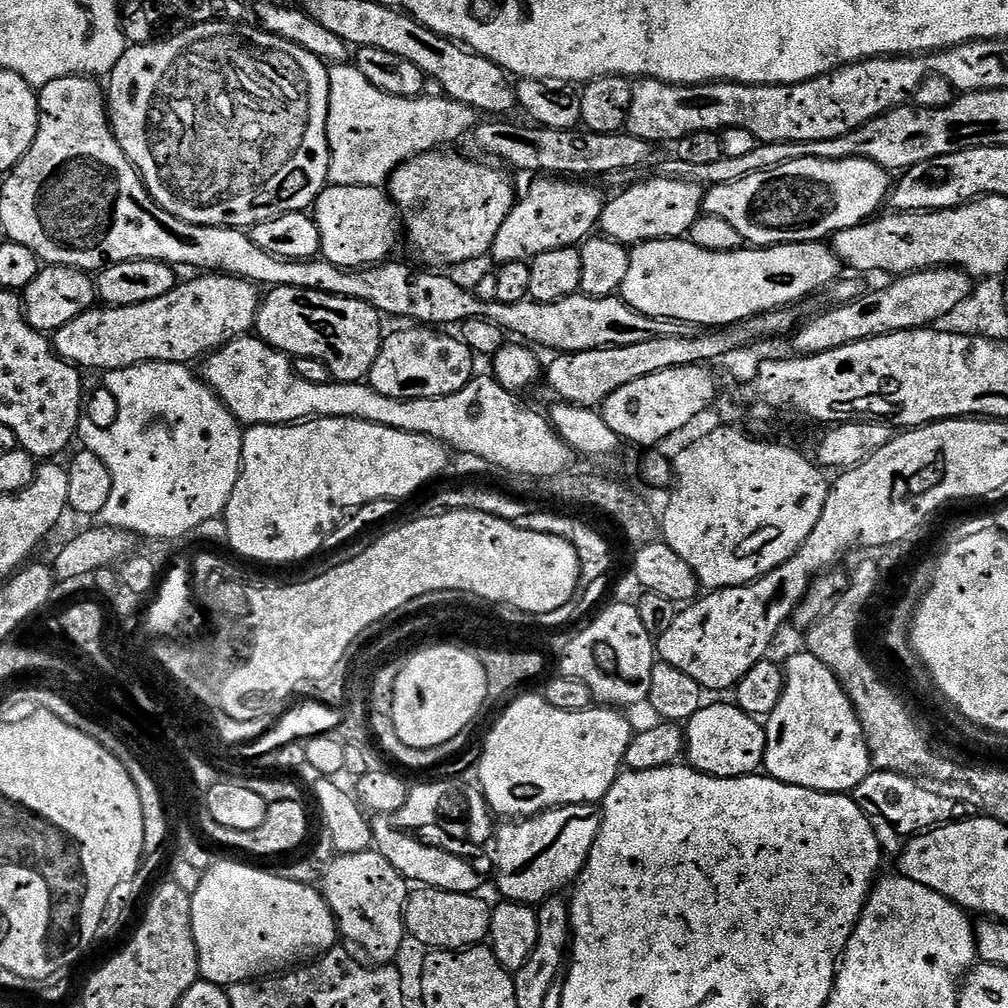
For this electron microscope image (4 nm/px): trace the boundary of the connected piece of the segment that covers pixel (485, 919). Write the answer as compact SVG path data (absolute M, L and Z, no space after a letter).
M417 887L409 895L408 905L404 907L404 926L409 937L412 936L428 950L463 950L483 945L492 930L492 908L479 895L471 892L447 892L441 888Z

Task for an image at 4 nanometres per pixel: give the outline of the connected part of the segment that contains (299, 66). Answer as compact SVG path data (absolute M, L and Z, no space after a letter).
M216 20L185 28L185 32L180 32L177 36L169 35L150 44L129 46L106 80L106 103L108 118L112 121L112 133L118 138L118 146L122 146L126 158L143 178L146 190L152 195L154 202L162 206L162 210L174 214L174 218L182 218L182 222L241 230L250 230L255 224L272 220L287 212L308 212L329 183L329 65L310 54L310 50L302 50L302 46L294 46L294 42L286 42L286 38L270 34L259 26Z

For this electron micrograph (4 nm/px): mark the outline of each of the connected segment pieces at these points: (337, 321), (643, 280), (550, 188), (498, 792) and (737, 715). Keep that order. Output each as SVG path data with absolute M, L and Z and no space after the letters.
M273 288L260 301L256 315L255 335L265 340L272 348L277 348L292 358L318 358L330 370L333 381L341 384L355 384L363 381L378 358L382 343L380 332L381 313L374 306L361 300L345 296L331 296L318 290L298 290L297 288Z
M677 238L674 240L651 240L646 244L637 244L631 249L630 270L626 273L626 282L622 282L619 295L634 310L638 310L646 318L653 321L659 320L681 320L684 324L705 324L705 329L720 330L725 326L743 324L752 316L762 316L765 312L774 312L778 308L796 306L799 300L804 300L807 296L812 296L815 292L820 292L823 288L831 289L833 285L841 279L842 265L840 259L832 253L831 247L827 243L817 242L814 244L775 244L772 248L758 248L755 246L745 246L738 252L710 252L694 246L687 238Z
M536 178L528 188L528 193L523 193L522 198L517 199L512 212L502 222L502 230L498 230L498 238L494 238L491 259L496 259L497 265L510 264L512 262L531 262L536 256L546 254L559 248L574 248L584 243L597 231L600 223L600 215L604 212L605 197L600 197L596 188L591 188L588 182L573 182L568 178Z
M543 695L519 696L511 701L513 704L501 714L500 721L484 740L478 787L489 809L497 817L504 816L500 818L527 818L539 816L549 808L564 808L567 804L599 805L624 768L626 752L634 735L634 727L624 717L627 715L607 706L567 712L550 706Z
M705 703L686 725L686 760L697 772L718 778L738 778L761 771L768 734L757 717L746 714L735 703Z

